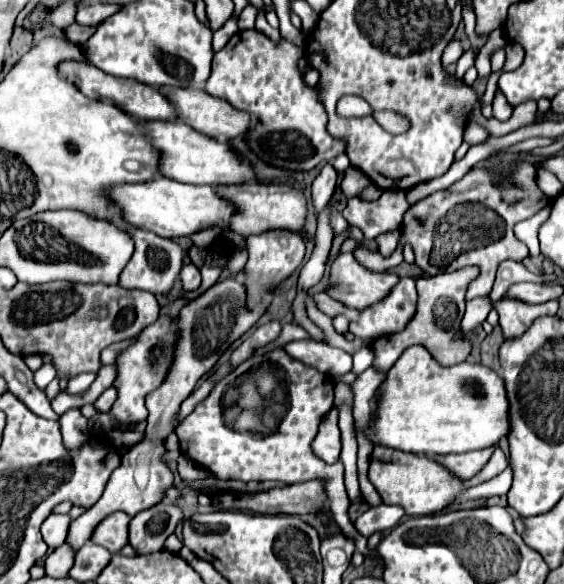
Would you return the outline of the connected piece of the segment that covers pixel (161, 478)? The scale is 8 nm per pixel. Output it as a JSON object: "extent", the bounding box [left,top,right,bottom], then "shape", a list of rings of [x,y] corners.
{"extent":[67,278,267,550],"shape":[[[235,278],[219,280],[215,286],[211,286],[207,292],[197,296],[193,302],[189,302],[179,312],[179,344],[175,350],[175,364],[171,366],[171,372],[167,374],[167,380],[161,388],[151,392],[147,396],[147,428],[143,432],[143,440],[139,444],[133,444],[123,456],[121,466],[111,474],[103,496],[77,520],[71,522],[69,538],[67,542],[77,550],[85,542],[89,542],[91,532],[95,530],[95,524],[109,516],[111,512],[123,510],[129,516],[135,516],[165,498],[165,490],[173,486],[173,472],[169,470],[167,462],[163,460],[165,450],[165,438],[175,432],[179,426],[179,406],[181,402],[195,390],[197,382],[215,366],[215,362],[221,358],[221,354],[227,350],[229,344],[239,340],[263,314],[267,308],[267,302],[255,308],[253,312],[245,306],[245,286],[237,282]]]}

